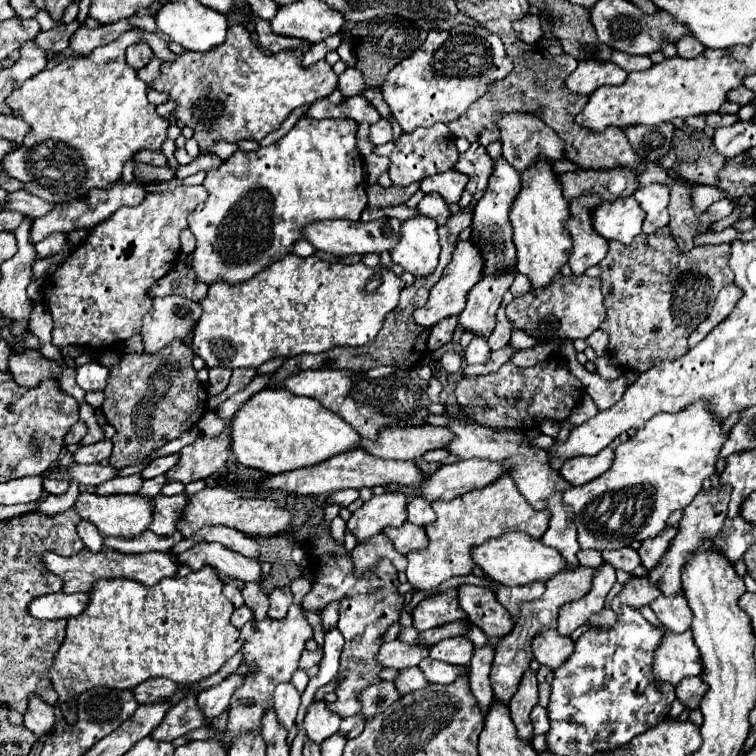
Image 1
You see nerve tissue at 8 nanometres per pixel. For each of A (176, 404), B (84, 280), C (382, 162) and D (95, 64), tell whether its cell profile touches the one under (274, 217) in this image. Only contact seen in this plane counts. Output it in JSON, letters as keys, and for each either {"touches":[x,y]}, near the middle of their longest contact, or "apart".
{"A":"apart","B":{"touches":[197,204]},"C":{"touches":[364,171]},"D":"apart"}

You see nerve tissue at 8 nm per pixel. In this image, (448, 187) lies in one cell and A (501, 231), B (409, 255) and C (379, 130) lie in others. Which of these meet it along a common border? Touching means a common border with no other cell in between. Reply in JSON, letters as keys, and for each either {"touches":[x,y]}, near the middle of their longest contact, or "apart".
{"A":"apart","B":"apart","C":"apart"}

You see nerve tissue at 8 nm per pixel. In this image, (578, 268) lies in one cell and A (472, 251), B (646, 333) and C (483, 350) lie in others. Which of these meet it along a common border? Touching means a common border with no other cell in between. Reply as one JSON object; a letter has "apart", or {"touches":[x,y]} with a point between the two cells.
{"A":"apart","B":{"touches":[606,253]},"C":"apart"}

